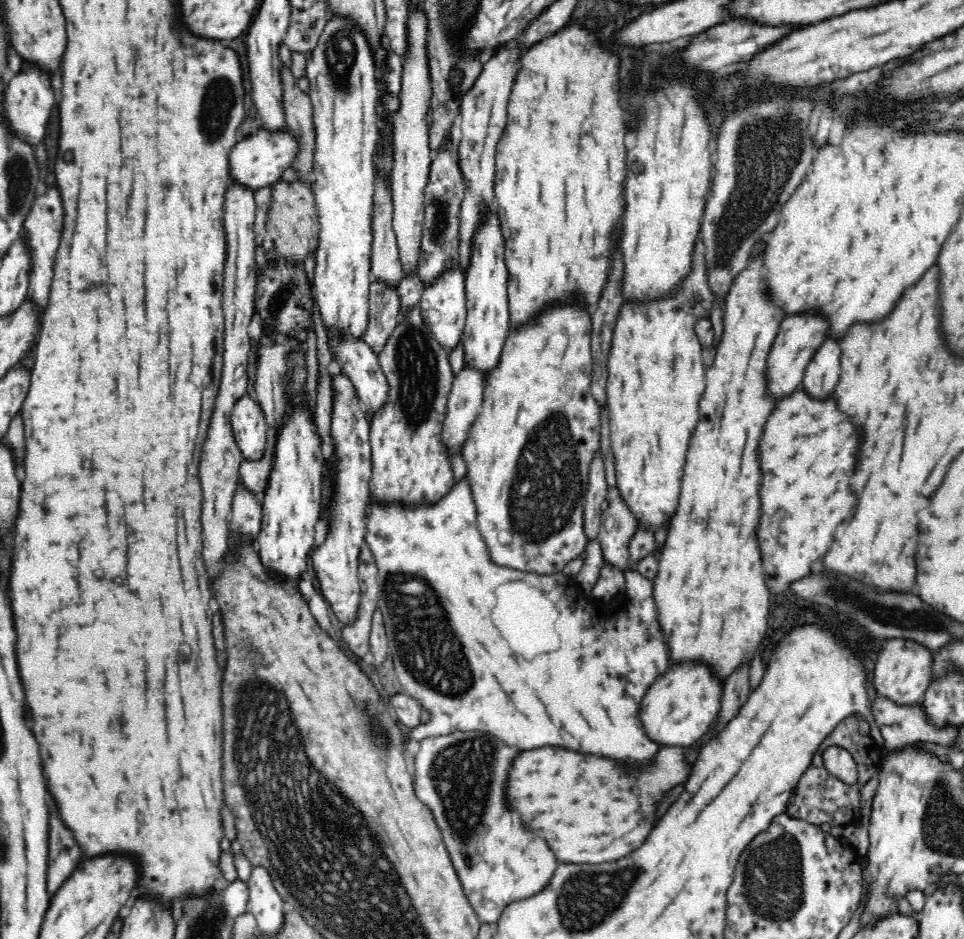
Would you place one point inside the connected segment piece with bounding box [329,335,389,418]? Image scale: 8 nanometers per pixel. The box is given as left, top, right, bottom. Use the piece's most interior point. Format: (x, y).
(358, 362)

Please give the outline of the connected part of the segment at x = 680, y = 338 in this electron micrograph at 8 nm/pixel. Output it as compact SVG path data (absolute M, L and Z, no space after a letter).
M697 251L693 254L692 268L689 275L685 278L685 281L681 284L681 287L677 290L675 295L670 295L665 299L659 301L650 301L649 303L623 303L621 306L619 317L616 321L616 326L613 330L612 346L609 352L607 368L607 407L609 411L609 427L610 427L610 440L611 440L611 452L614 458L615 476L617 482L618 491L622 495L622 501L626 503L626 507L630 509L630 513L634 515L636 519L636 528L648 529L648 531L658 531L660 528L668 529L670 526L671 518L676 512L679 496L681 493L681 480L684 476L683 470L685 465L685 458L687 450L694 432L695 426L699 421L699 402L705 391L705 375L707 367L704 366L702 360L703 346L696 337L696 331L694 331L694 324L698 318L709 318L714 308L714 295L708 287L708 281L706 281L706 265L704 265L704 257Z

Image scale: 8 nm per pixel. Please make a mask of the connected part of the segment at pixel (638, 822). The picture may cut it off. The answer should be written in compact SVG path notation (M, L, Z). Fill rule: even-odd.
M552 746L526 750L512 760L508 770L508 806L520 814L520 820L540 834L550 850L556 854L558 862L572 864L600 864L620 860L636 850L650 834L654 824L654 812L662 798L680 782L686 782L693 767L684 758L684 747L660 746L659 753L654 758L654 764L644 770L628 772L618 768L614 762L596 758L596 756L578 756L576 752L556 750ZM586 772L586 786L580 786L578 780Z

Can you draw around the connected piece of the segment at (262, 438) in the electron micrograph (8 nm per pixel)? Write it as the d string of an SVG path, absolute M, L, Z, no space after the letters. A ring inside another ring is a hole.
M248 394L234 405L231 427L242 458L259 461L267 449L267 422L261 406Z

